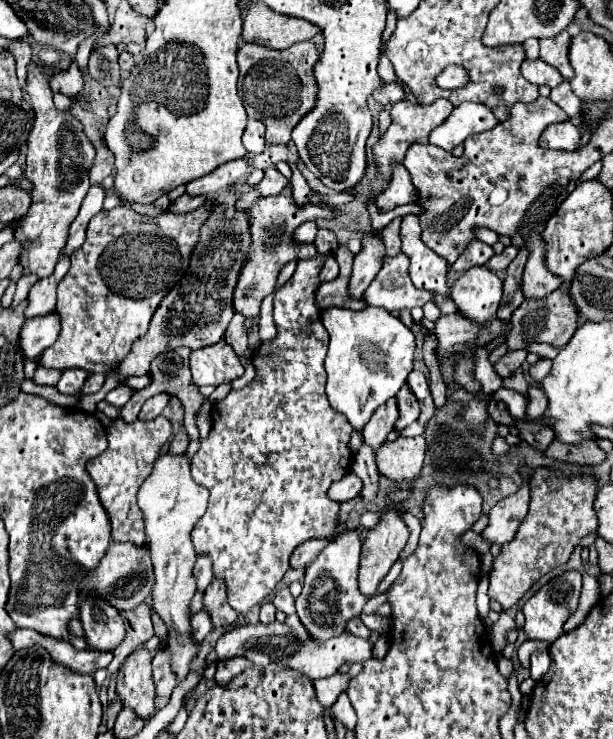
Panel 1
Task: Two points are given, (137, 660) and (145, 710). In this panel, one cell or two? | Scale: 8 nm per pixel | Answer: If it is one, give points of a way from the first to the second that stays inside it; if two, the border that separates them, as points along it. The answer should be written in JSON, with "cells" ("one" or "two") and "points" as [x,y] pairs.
{"cells":"one","points":[[135,685]]}

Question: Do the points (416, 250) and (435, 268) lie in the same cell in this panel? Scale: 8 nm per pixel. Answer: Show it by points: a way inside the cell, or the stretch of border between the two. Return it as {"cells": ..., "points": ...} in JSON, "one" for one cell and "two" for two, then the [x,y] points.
{"cells":"one","points":[[420,262],[435,261]]}

